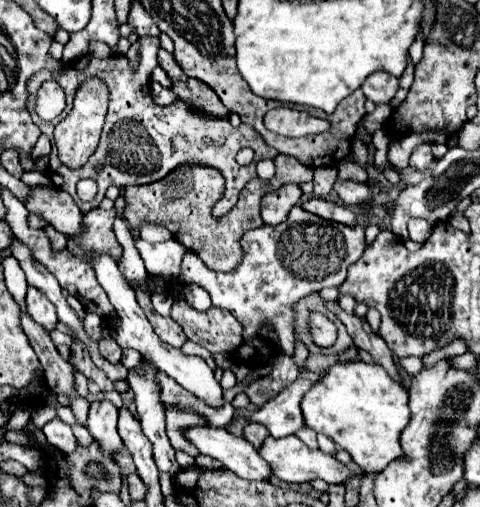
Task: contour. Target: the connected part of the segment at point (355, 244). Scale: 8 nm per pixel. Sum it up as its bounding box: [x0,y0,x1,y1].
[180,206,366,356]

